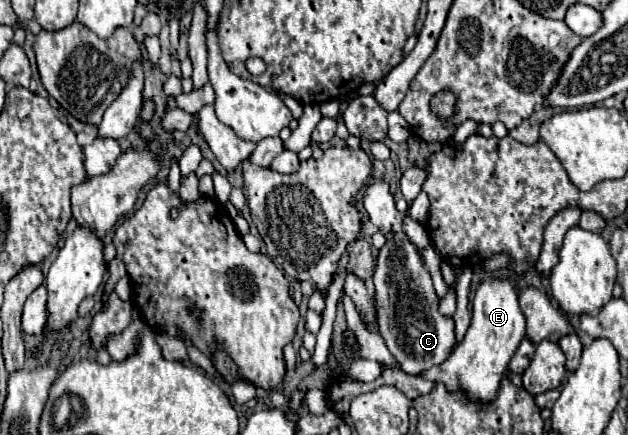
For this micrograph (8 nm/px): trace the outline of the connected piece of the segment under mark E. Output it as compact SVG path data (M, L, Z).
M487 278L479 284L473 298L473 318L463 342L451 352L451 356L429 370L423 370L423 378L439 380L447 388L463 388L471 398L493 400L501 378L507 372L511 356L519 342L525 338L525 316L519 308L519 290L511 278Z

